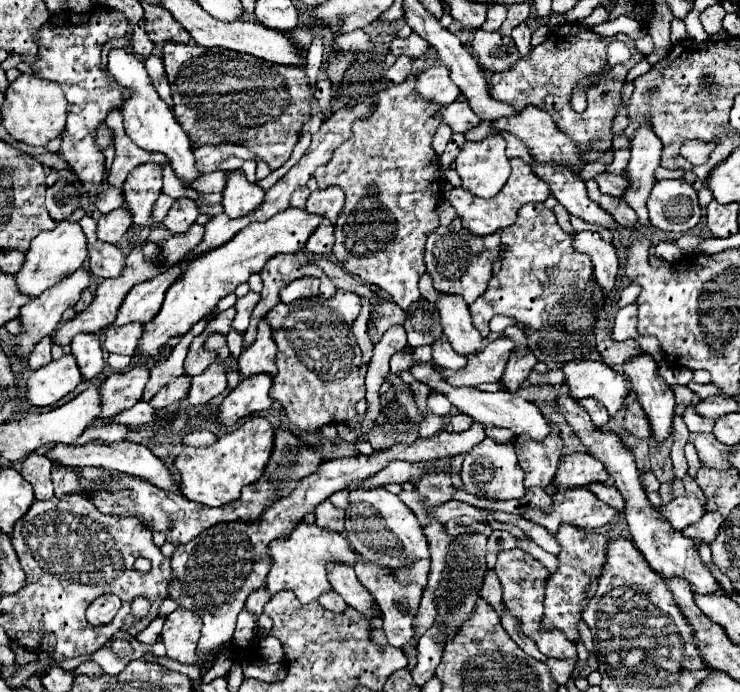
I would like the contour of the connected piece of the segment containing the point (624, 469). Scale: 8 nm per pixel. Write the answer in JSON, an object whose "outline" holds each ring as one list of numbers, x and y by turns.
{"outline":[[562,396,562,398,554,400,554,406,566,418,566,422,574,428,576,436,582,440,582,444,588,448,588,452,594,458,602,460,602,464,606,464,606,470,610,474,610,482,622,492,622,496,626,500,624,516,626,516,628,528,632,532,634,546,642,552,642,556,646,558,650,568,664,578,684,578,690,584,694,594,718,592,720,582,710,574,708,566,700,560,692,539,686,538,681,532,675,532,674,538,674,532,670,532,670,524,662,524,662,520,658,520,658,510,650,508,650,502,646,500,646,492,644,492,642,482,640,482,640,472,636,468,634,456,628,448,624,448,624,444,620,442,620,436,614,432,600,432,598,428,594,428,588,412,584,412,580,408,580,404,570,396]]}

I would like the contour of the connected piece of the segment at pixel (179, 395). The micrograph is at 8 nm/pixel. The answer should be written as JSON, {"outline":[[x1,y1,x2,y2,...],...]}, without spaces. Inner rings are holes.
{"outline":[[182,374,182,376,178,376,178,378,174,378,170,384,166,384,166,386,154,396,154,400,152,400,152,402,154,402,154,408,166,408,174,404,174,402,182,400,182,398,186,396,190,384,192,384,192,378,190,378,188,374]]}

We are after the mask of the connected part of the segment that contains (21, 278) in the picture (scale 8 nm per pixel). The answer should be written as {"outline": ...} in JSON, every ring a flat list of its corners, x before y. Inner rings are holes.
{"outline":[[62,220,58,222,58,226,50,232,42,232,38,238,32,240,30,250,26,252,24,264,16,274,16,284,18,284,18,292,26,294,30,298,38,298,42,292,46,292,48,288,52,288,54,284,58,284,62,278,74,274,86,260,86,236,80,230,80,224,76,222,68,222]]}

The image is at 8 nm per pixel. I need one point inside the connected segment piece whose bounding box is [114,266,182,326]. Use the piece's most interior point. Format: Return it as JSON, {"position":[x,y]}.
{"position":[143,302]}

